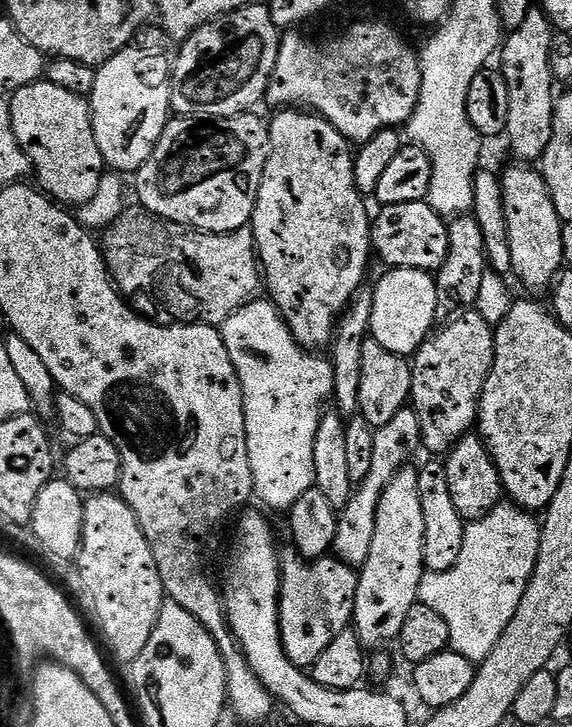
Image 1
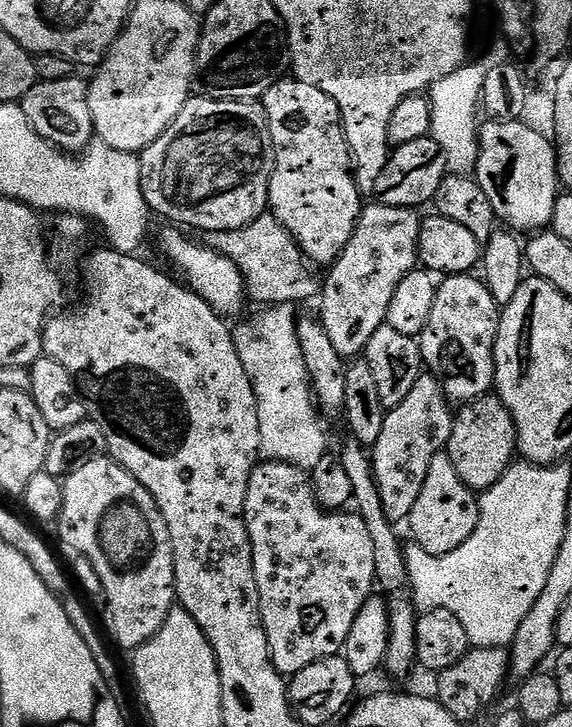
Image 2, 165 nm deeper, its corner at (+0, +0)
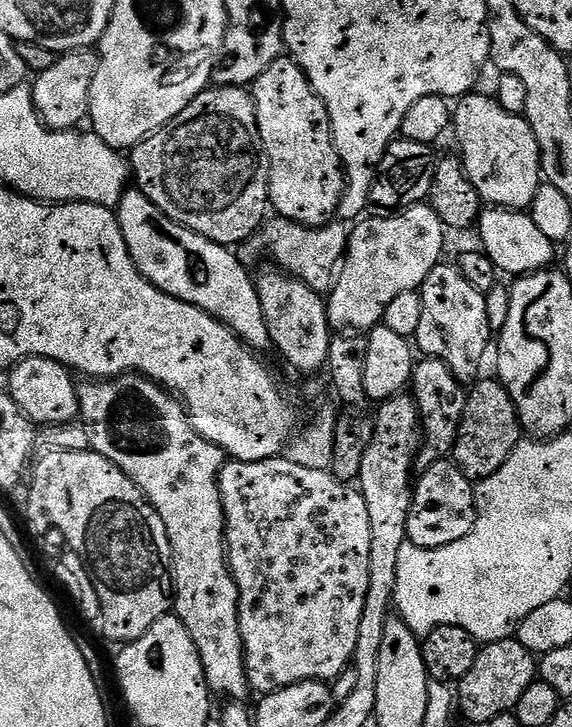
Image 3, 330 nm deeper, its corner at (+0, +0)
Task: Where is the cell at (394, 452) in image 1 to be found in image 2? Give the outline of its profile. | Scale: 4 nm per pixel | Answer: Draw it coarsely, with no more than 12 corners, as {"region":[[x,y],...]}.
{"region":[[421,374],[371,445],[386,518],[407,521],[453,409]]}

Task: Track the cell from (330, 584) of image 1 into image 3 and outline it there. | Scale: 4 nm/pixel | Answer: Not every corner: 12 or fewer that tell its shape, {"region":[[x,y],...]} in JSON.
{"region":[[220,472],[249,689],[339,680],[370,590],[359,487]]}

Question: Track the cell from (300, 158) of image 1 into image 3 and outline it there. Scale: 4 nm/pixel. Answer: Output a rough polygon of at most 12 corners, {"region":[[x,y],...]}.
{"region":[[291,58],[250,88],[277,217],[339,213],[344,166]]}

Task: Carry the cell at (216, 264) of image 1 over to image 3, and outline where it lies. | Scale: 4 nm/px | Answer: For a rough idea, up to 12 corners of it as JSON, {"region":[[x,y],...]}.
{"region":[[272,218],[258,241],[290,276],[327,294],[350,228]]}

